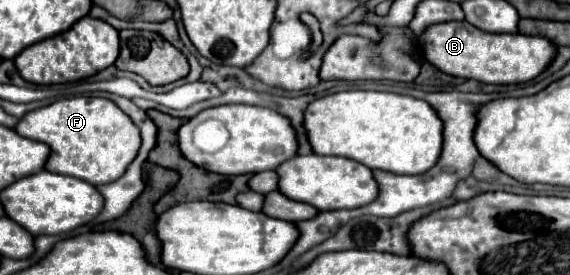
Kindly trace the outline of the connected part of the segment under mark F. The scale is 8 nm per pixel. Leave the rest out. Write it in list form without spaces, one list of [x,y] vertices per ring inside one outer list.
[[[64,98],[24,114],[16,128],[20,136],[50,146],[44,170],[80,178],[92,186],[118,180],[140,148],[140,130],[108,98]]]

